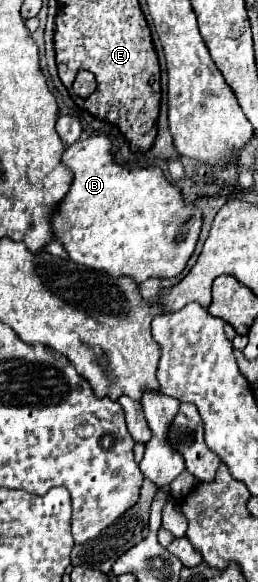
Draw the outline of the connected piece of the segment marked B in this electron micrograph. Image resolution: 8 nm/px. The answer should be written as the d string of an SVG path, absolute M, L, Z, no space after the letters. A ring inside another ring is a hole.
M92 136L66 146L62 152L62 164L72 170L74 180L68 194L52 212L50 224L56 240L62 242L72 262L112 276L130 276L136 284L142 284L148 278L172 278L184 270L200 234L202 212L198 208L192 212L192 206L184 202L180 190L164 178L160 168L128 170L118 166L110 156L110 140L106 136Z

